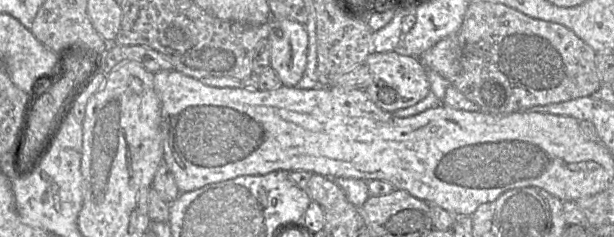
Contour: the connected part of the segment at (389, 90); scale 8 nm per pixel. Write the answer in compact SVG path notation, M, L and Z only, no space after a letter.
M397 51L371 53L366 61L372 81L365 93L382 110L394 113L400 109L410 107L430 92L427 68L418 57L403 55Z

